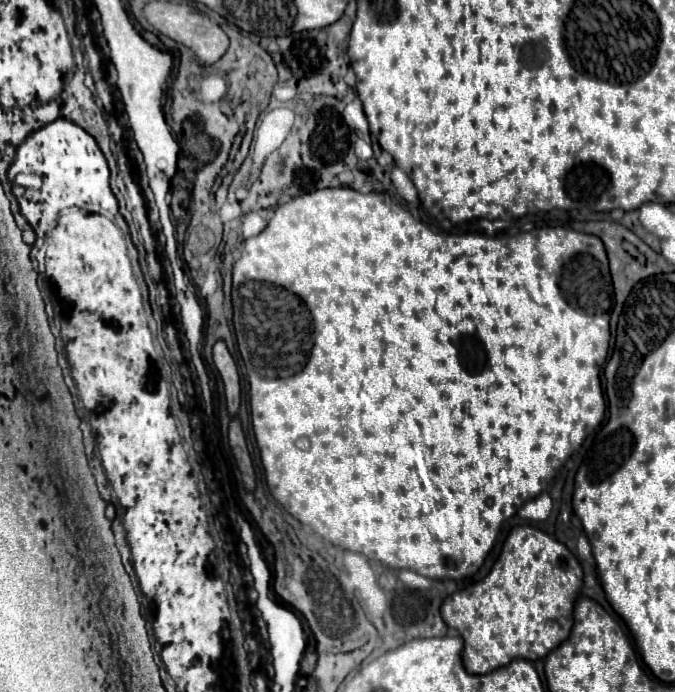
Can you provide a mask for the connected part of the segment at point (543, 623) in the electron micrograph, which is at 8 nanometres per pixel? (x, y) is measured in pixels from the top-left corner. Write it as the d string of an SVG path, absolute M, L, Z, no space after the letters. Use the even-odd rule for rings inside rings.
M518 526L510 532L502 546L502 554L494 564L492 572L478 584L468 586L442 604L442 618L450 628L456 628L464 638L464 666L470 674L488 674L496 668L510 664L516 658L530 662L542 660L548 652L558 648L574 626L574 604L582 588L584 572L576 556L558 540L550 538L538 528Z

